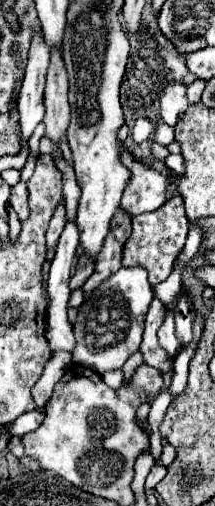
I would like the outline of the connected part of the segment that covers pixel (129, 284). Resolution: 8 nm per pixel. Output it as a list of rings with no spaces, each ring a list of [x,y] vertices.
[[[122,267],[120,271],[116,271],[78,307],[78,317],[74,323],[76,349],[72,353],[72,361],[90,367],[100,375],[110,369],[120,369],[124,361],[140,347],[144,319],[152,299],[154,293],[152,285],[148,283],[146,269]]]

